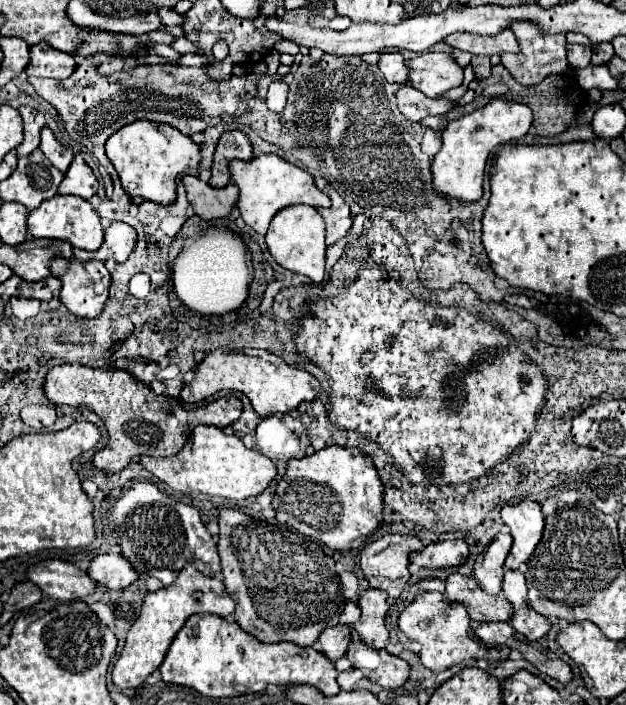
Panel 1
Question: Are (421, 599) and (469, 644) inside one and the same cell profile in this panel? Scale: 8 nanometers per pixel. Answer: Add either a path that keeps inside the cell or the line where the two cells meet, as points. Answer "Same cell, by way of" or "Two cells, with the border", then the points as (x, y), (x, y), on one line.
Same cell, by way of (441, 621), (467, 643)

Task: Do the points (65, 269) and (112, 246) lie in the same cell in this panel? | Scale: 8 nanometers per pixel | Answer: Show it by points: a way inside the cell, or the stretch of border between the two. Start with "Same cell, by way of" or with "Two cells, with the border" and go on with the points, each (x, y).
Two cells, with the border (73, 257), (76, 260), (81, 260), (82, 262), (100, 261), (104, 263)

